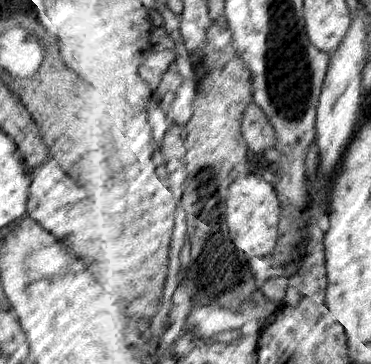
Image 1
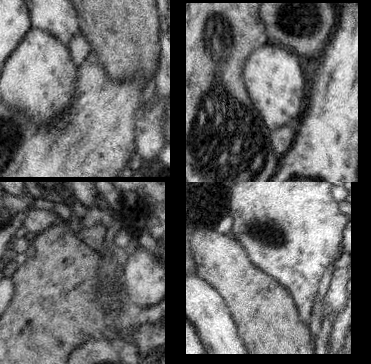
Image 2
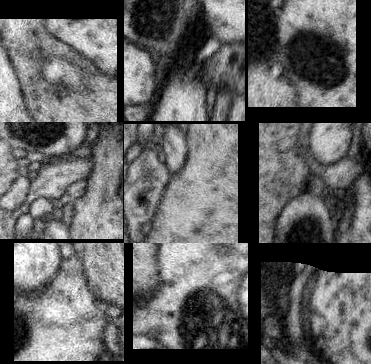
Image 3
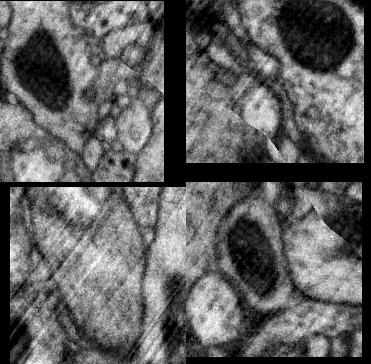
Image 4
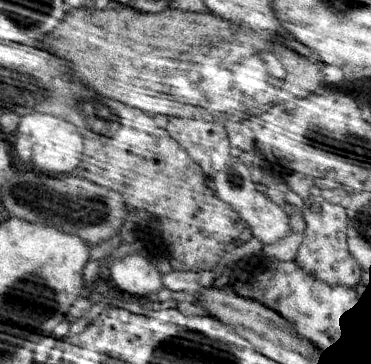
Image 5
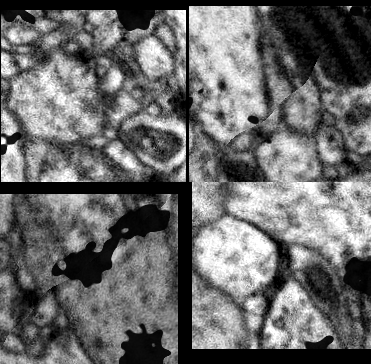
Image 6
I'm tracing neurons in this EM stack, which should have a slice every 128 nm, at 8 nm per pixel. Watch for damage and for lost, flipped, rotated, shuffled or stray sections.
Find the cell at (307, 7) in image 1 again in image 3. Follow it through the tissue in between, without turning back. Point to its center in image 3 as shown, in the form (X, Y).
(330, 131)

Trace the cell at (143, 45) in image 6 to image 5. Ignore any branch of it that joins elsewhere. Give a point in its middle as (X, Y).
(235, 187)

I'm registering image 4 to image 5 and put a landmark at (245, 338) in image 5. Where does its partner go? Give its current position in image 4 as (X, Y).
(243, 2)

